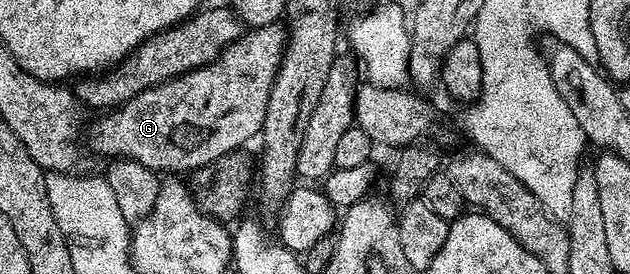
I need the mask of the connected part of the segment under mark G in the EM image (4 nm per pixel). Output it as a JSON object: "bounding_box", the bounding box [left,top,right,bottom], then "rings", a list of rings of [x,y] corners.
{"bounding_box":[94,22,288,176],"rings":[[[279,22],[254,27],[229,48],[225,48],[223,55],[208,66],[170,78],[168,82],[162,82],[133,96],[133,100],[124,106],[104,113],[100,117],[103,119],[98,119],[94,126],[97,127],[97,136],[105,138],[105,154],[140,162],[145,168],[156,172],[165,170],[181,176],[185,170],[195,171],[217,160],[219,156],[246,147],[246,142],[254,134],[256,137],[265,124],[269,94],[273,92],[273,82],[283,59],[283,51],[287,49],[287,31],[288,27]]]}

